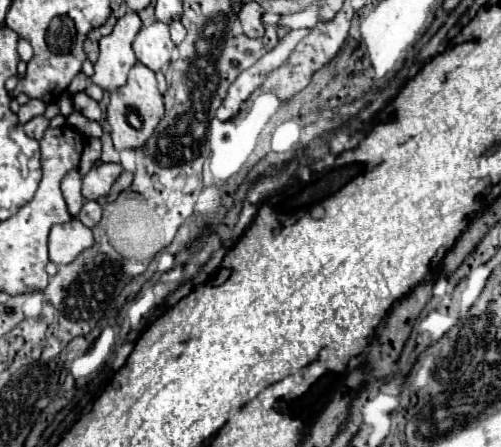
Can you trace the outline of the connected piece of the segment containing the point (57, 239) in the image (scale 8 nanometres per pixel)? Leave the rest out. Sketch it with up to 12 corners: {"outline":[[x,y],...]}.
{"outline":[[79,220],[55,224],[49,260],[71,264],[95,244],[91,228]]}

